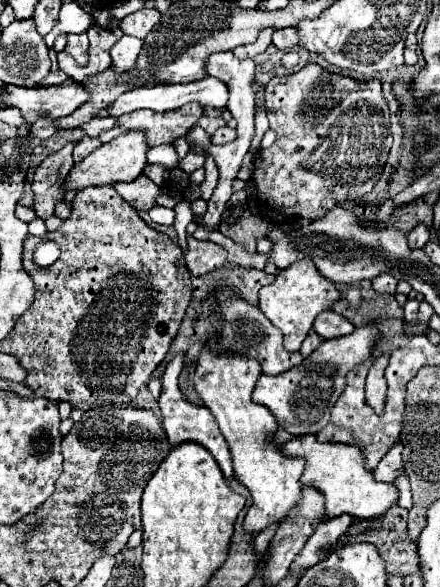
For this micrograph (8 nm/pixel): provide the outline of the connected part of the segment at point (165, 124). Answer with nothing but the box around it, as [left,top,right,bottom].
[100,105,202,145]

